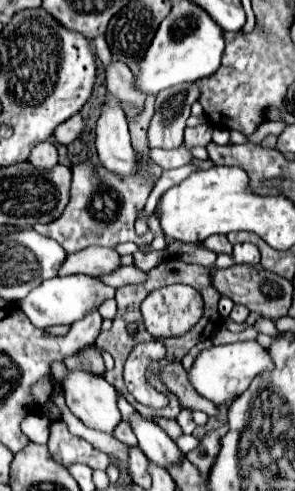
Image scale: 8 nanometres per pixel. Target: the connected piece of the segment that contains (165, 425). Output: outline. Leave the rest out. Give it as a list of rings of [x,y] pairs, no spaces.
[[[159,419],[159,427],[161,427],[173,441],[181,435],[181,427],[177,425],[177,421],[171,421],[171,419]]]

